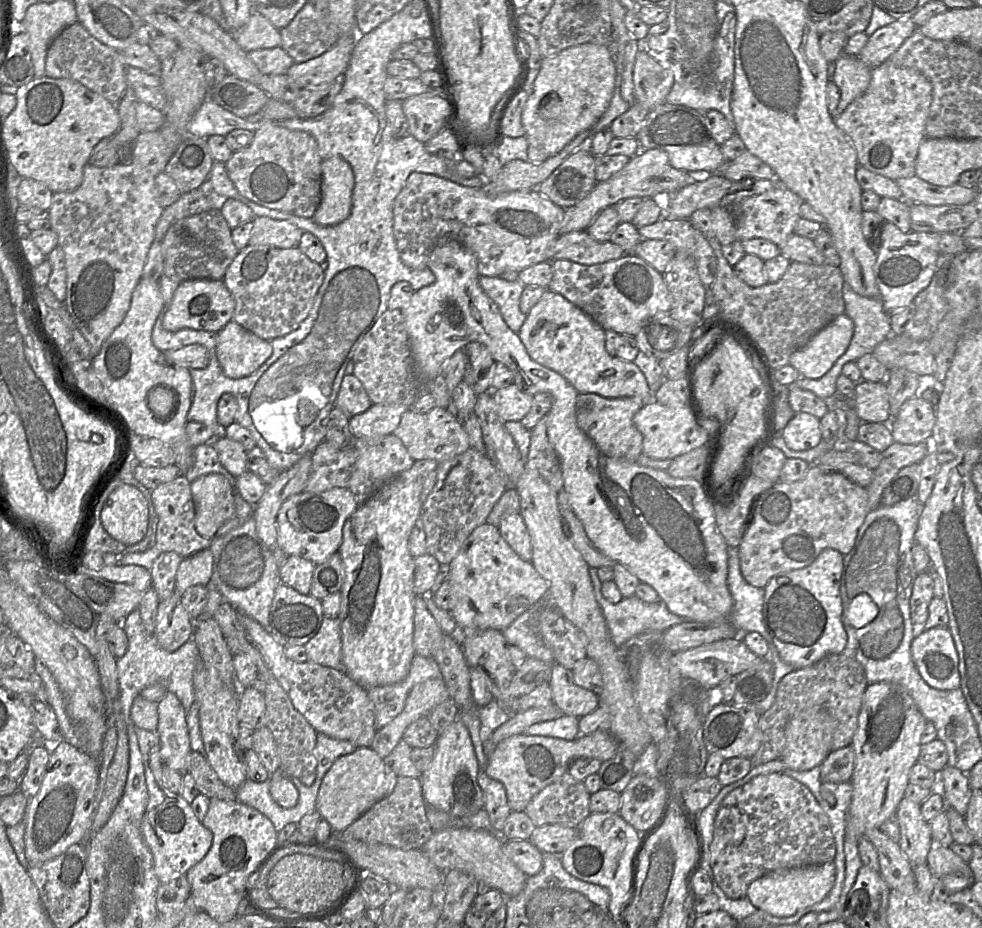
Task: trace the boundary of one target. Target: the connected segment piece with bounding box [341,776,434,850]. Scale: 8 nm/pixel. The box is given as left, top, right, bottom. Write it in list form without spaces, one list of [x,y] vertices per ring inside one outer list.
[[[397,776],[392,793],[376,802],[341,834],[344,839],[386,844],[402,850],[420,850],[433,832],[426,816],[426,802],[420,779]]]

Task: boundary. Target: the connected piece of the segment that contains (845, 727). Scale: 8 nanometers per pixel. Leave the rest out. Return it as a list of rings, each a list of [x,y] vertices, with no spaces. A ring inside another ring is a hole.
[[[843,654],[826,655],[819,661],[786,674],[780,681],[774,704],[759,721],[763,731],[763,744],[757,754],[750,758],[753,767],[770,760],[779,759],[785,746],[785,729],[790,720],[799,713],[827,712],[837,721],[831,751],[851,745],[858,727],[858,716],[865,690],[869,685],[863,666],[854,658]]]

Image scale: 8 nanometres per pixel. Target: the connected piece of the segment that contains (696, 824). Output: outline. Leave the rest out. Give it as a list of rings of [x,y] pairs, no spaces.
[[[744,778],[727,786],[724,786],[716,798],[703,810],[695,813],[693,819],[689,819],[697,835],[699,857],[705,857],[706,848],[709,848],[713,839],[714,821],[723,799],[734,789],[749,782]]]

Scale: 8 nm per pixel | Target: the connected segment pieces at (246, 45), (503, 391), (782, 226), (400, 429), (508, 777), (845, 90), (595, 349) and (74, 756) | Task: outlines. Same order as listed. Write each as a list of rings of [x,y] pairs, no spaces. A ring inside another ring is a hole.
[[[253,13],[245,26],[237,31],[234,37],[246,52],[282,45],[280,30],[259,13]]]
[[[516,385],[491,391],[497,413],[503,422],[520,421],[530,410],[533,395],[522,392]]]
[[[784,185],[739,200],[730,206],[736,227],[736,240],[762,238],[778,246],[783,246],[794,233],[795,226],[801,218],[800,207],[803,203],[801,197],[788,190]]]
[[[436,407],[424,414],[407,410],[393,434],[401,440],[408,454],[415,461],[434,460],[440,463],[470,448],[468,435],[456,417],[446,408]]]
[[[596,731],[565,740],[540,735],[516,734],[500,741],[485,767],[486,774],[504,785],[507,801],[514,811],[524,811],[531,799],[544,787],[556,781],[579,758],[605,761],[621,749],[616,738],[608,731]]]
[[[845,53],[835,61],[834,66],[830,80],[840,90],[840,101],[834,112],[835,117],[866,91],[871,80],[872,68],[858,56],[849,56]]]
[[[547,290],[527,314],[518,336],[535,362],[560,374],[578,393],[594,393],[605,398],[638,397],[644,404],[655,400],[644,374],[633,362],[607,353],[605,332],[580,308]]]
[[[63,741],[50,752],[46,774],[38,793],[29,798],[25,824],[25,854],[29,867],[52,860],[72,844],[82,842],[96,808],[100,783],[100,763],[77,746]]]

